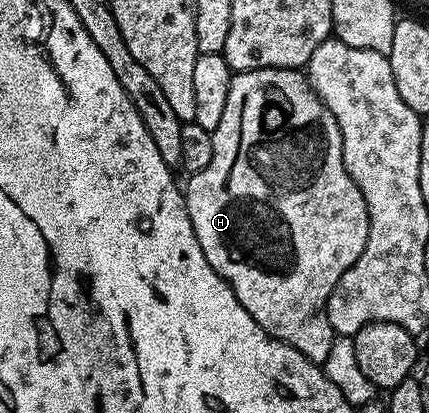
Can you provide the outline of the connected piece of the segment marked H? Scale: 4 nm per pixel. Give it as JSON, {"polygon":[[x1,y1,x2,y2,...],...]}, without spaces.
{"polygon":[[263,68,262,70,246,70,234,73,231,88,227,92,227,108,223,108,223,117,219,120,219,128,212,132,213,151,211,164,203,168,203,172,188,175,184,183,183,193,187,212,191,216,191,228,195,228,195,240,199,240,199,248,203,248,203,256,207,256,207,264,225,278,225,283,235,292,239,304,247,308,247,312,273,338,286,342,289,346,307,356,311,361,323,364,333,347,334,332,329,317,323,312,329,302,333,290,339,280,363,256,363,248,367,248,369,235,369,213,363,200,363,192,351,180,347,168,343,164,343,136,335,116,319,100,319,96,309,86,308,77,301,70,284,70,283,68]]}

